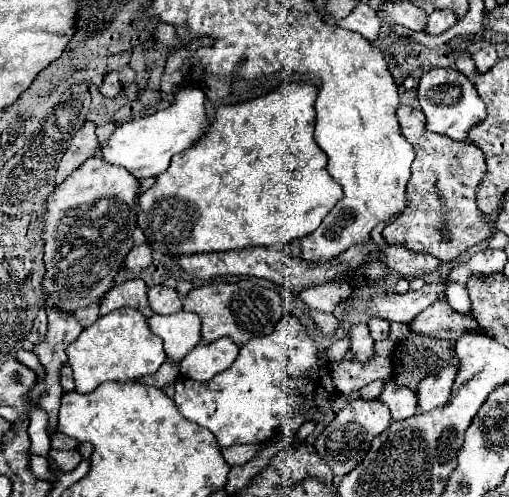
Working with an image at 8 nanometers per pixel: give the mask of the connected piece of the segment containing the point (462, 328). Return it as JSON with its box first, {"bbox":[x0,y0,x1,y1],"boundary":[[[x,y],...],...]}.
{"bbox":[410,302,486,340],"boundary":[[[436,302],[428,306],[424,312],[420,312],[420,316],[416,316],[410,328],[414,332],[444,340],[458,340],[466,332],[486,334],[486,330],[476,322],[474,316],[454,312],[448,302]]]}

